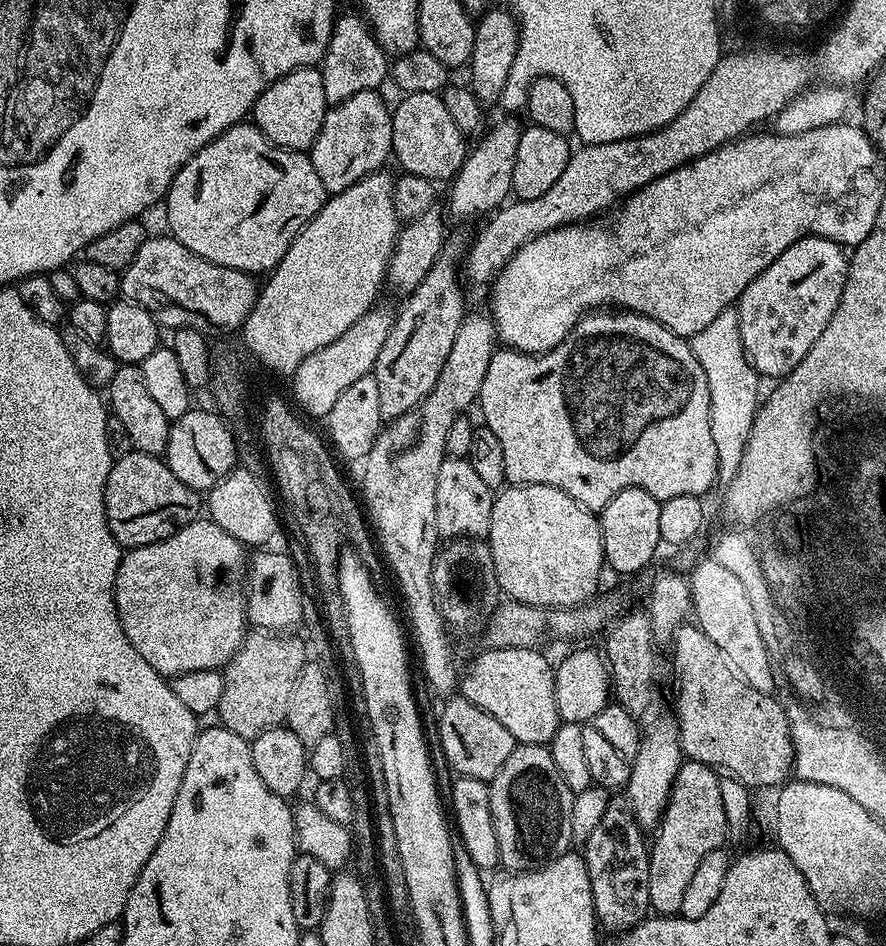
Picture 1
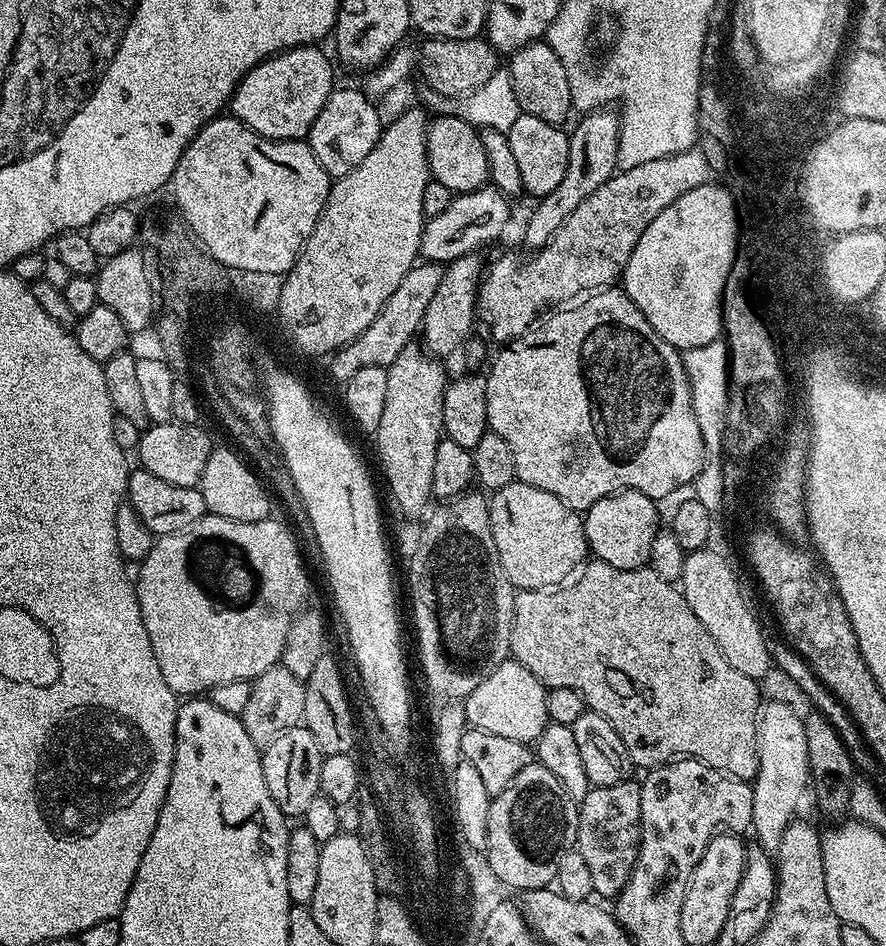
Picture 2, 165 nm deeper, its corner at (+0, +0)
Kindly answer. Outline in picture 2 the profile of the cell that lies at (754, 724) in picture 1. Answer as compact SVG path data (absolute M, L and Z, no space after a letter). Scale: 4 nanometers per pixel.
M593 559L583 565L582 571L575 579L563 586L557 586L551 590L526 588L517 591L514 618L512 619L510 656L522 666L526 666L526 670L530 670L530 674L534 674L534 678L538 678L538 682L542 682L545 689L574 690L584 699L585 705L591 711L602 714L602 718L606 718L606 722L610 722L610 726L614 726L614 730L618 730L618 738L622 738L629 761L635 767L637 764L638 767L644 768L643 770L651 770L658 767L659 764L667 764L670 760L691 758L701 760L706 766L719 772L725 772L727 776L749 782L755 781L758 770L756 725L762 707L761 685L746 674L734 670L734 666L730 666L730 662L726 662L726 658L722 654L722 650L718 650L714 638L710 638L710 634L706 634L706 626L702 626L702 622L698 622L698 614L694 614L694 610L690 610L690 602L686 602L683 591L673 581L659 576L651 566L622 570L601 560Z

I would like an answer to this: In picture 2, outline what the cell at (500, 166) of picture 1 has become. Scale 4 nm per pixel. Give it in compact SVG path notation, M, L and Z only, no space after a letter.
M491 186L453 195L442 214L427 217L420 234L419 255L428 262L447 262L477 253L478 248L503 234L508 224L508 204L509 197Z

